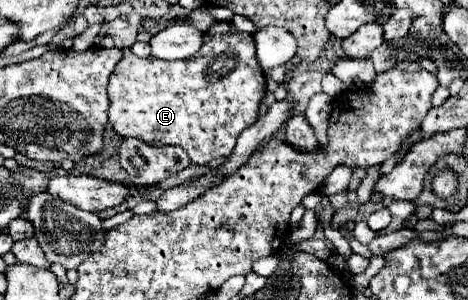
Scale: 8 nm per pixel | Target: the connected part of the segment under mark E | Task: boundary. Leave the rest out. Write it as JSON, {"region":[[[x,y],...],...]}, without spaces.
{"region":[[[217,21],[217,31],[205,31],[203,47],[195,57],[183,61],[139,59],[129,49],[117,63],[109,81],[109,123],[121,137],[139,137],[149,143],[181,145],[193,165],[205,165],[211,159],[229,157],[243,129],[259,117],[259,105],[265,95],[265,77],[255,57],[253,35],[241,33],[231,21]]]}

